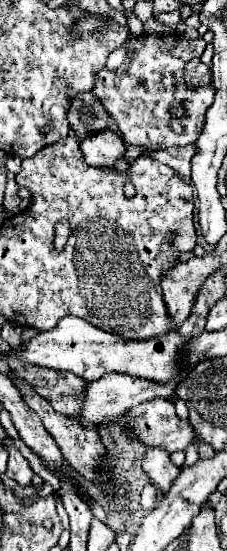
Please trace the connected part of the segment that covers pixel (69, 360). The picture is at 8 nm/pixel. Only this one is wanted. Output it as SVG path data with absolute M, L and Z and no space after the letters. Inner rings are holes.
M66 316L52 330L38 332L30 340L20 340L18 360L44 366L44 368L54 368L60 372L72 372L90 382L110 372L148 378L154 382L168 382L170 378L176 378L176 374L180 372L180 358L182 358L180 348L186 342L188 338L180 336L178 332L168 332L164 336L156 336L156 338L142 340L142 342L124 340L116 334L104 332L88 324L84 318Z

